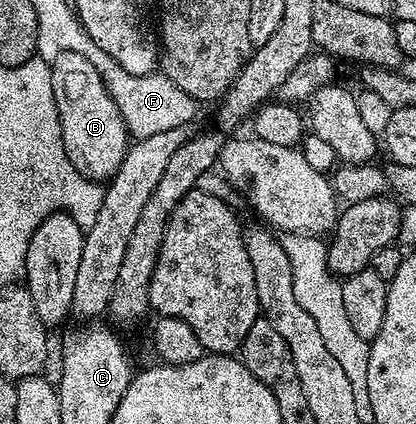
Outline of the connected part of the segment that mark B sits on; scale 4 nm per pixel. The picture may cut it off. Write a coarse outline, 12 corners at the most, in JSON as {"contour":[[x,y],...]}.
{"contour":[[61,52],[50,74],[66,154],[114,176],[125,119],[96,67]]}

